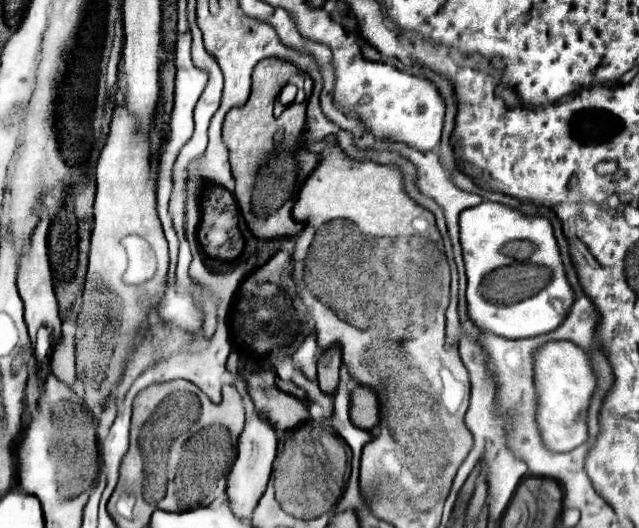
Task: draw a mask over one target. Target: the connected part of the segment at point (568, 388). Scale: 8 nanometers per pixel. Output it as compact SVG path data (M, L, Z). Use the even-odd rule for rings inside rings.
M571 341L545 343L535 353L535 389L537 389L537 425L547 449L563 453L583 445L589 437L585 435L587 409L597 389L597 375L591 365L589 353Z

